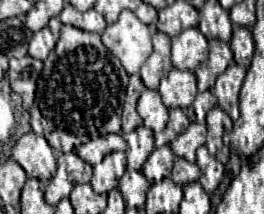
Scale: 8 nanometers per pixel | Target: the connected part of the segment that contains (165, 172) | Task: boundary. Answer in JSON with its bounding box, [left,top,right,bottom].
[141,144,175,184]

